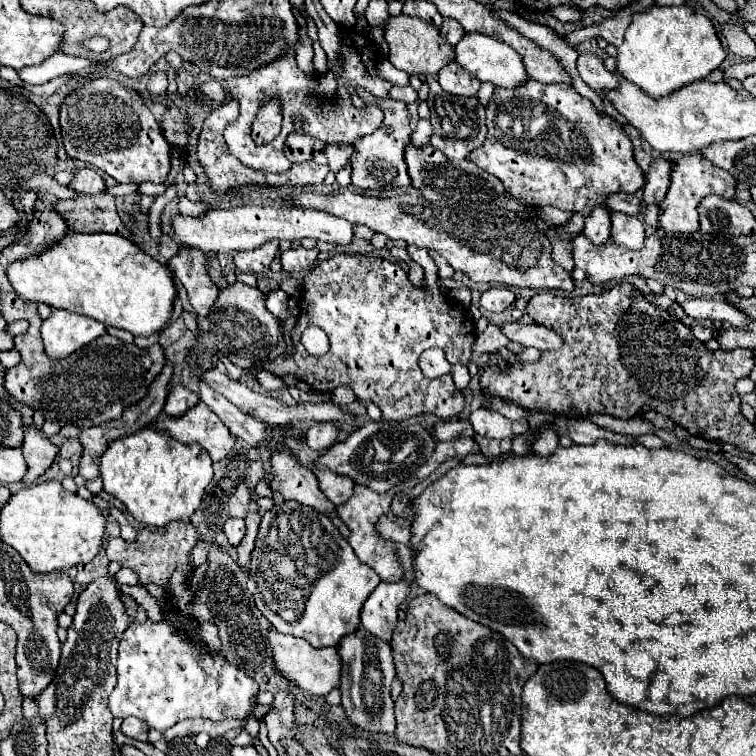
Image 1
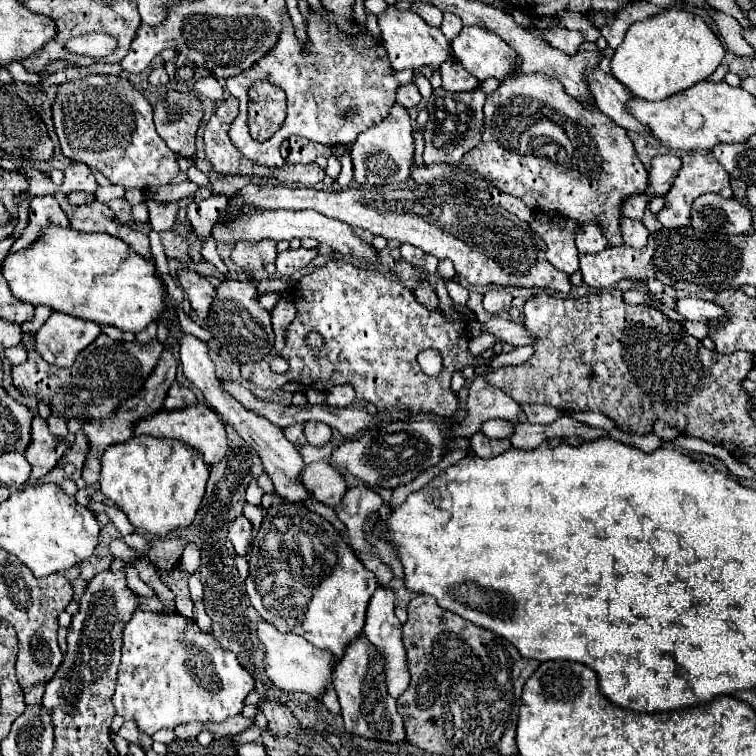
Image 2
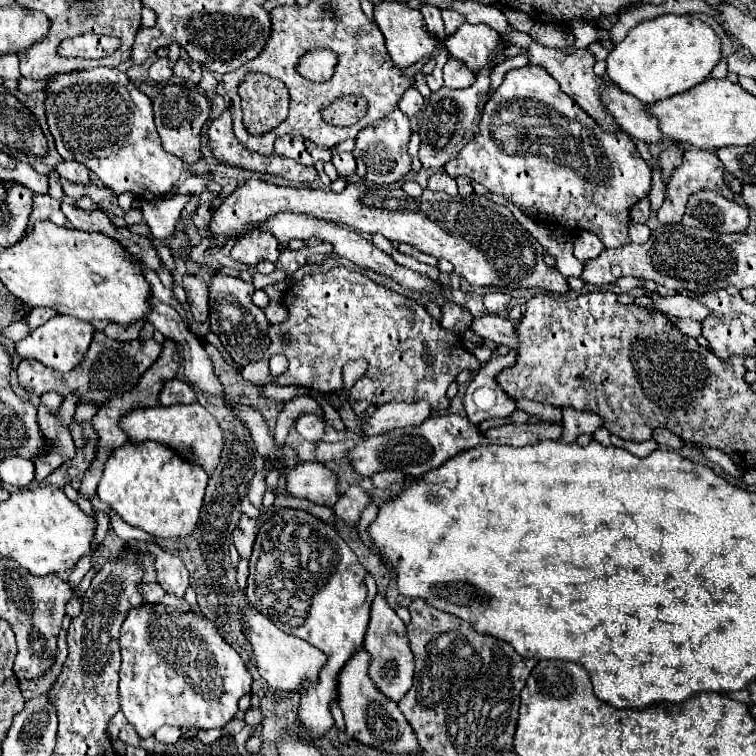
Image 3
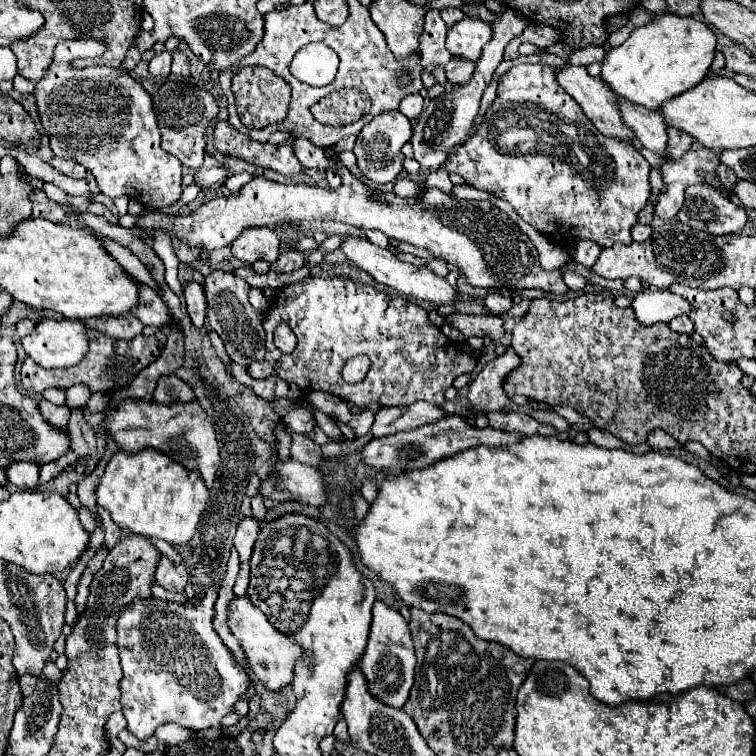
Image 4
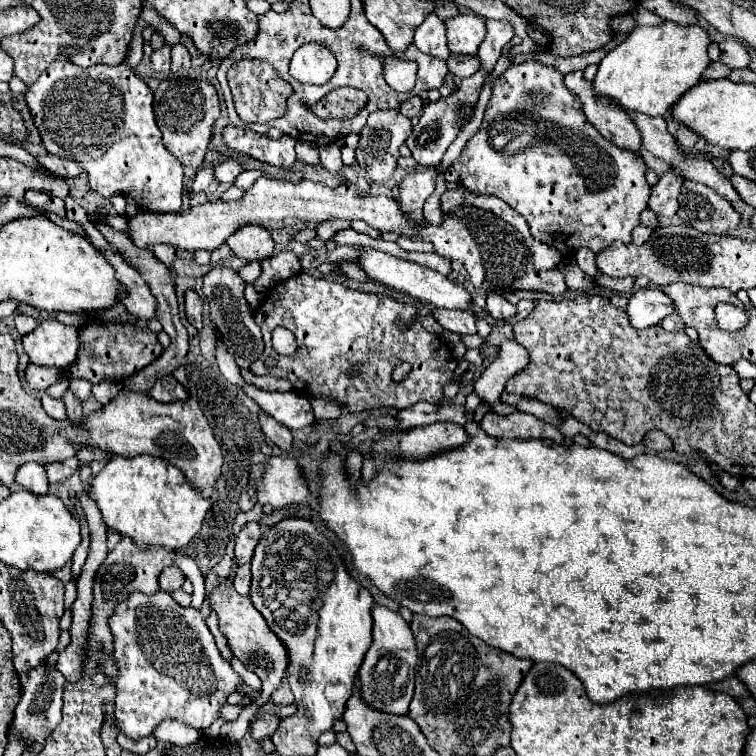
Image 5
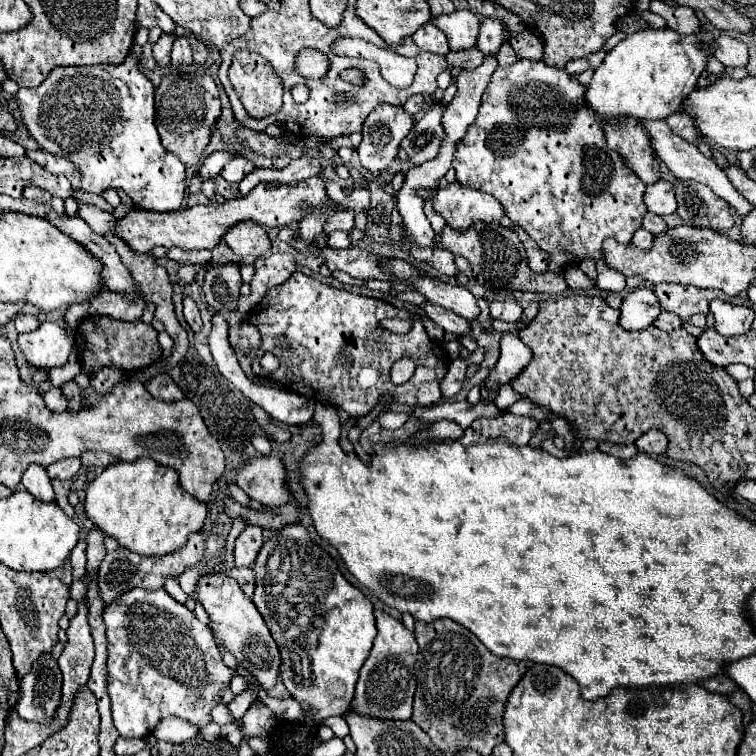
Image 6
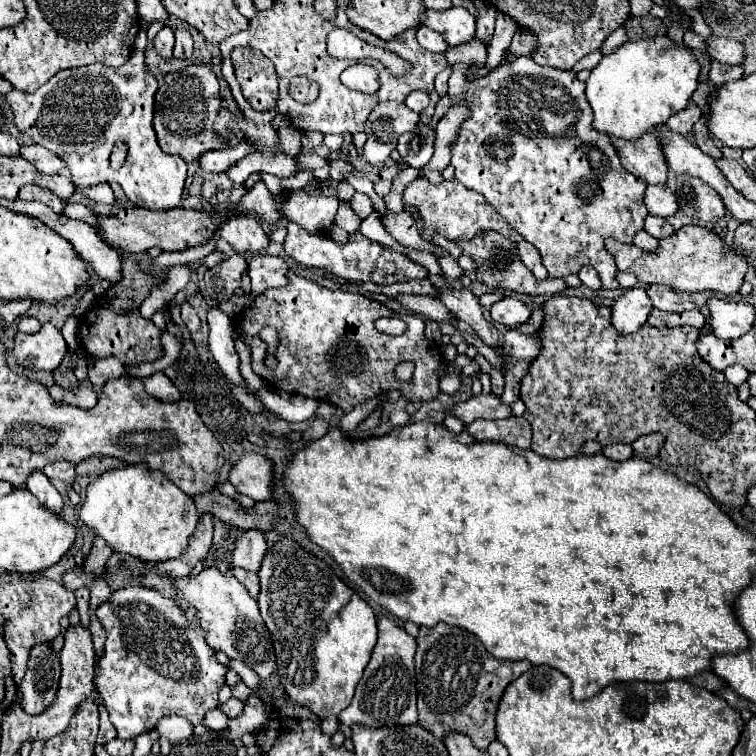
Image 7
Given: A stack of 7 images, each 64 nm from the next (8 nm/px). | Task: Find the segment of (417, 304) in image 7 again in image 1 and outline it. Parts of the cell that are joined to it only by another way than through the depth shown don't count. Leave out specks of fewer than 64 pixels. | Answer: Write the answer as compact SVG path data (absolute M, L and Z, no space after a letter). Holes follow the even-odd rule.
M512 322L502 328L502 332L512 340L524 346L534 346L538 350L556 350L560 348L562 340L552 332L552 328L544 328L540 324L530 322Z

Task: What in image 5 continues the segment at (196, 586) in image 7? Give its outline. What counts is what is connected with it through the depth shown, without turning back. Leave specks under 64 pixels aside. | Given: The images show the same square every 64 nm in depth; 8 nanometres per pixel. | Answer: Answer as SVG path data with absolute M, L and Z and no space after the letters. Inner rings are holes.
M222 580L222 584L212 592L212 610L216 610L218 620L220 620L220 632L228 638L232 652L238 660L244 662L244 666L248 670L252 670L260 680L262 680L262 694L260 698L250 704L236 722L228 722L222 726L222 736L230 738L230 740L240 740L246 730L250 728L250 720L254 718L254 712L258 710L258 706L266 704L270 700L270 694L280 686L282 678L286 678L288 672L288 648L284 646L284 642L280 642L280 638L270 630L270 626L266 624L264 616L252 606L250 598L236 594L236 590L232 588L232 584L228 580Z

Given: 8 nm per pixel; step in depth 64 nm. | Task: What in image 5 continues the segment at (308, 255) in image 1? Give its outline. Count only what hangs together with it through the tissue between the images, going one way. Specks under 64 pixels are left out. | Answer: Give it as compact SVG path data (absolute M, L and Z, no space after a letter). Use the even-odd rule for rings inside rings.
M278 252L268 260L262 260L262 274L254 282L254 288L262 292L278 278L292 278L300 272L300 258L294 252Z

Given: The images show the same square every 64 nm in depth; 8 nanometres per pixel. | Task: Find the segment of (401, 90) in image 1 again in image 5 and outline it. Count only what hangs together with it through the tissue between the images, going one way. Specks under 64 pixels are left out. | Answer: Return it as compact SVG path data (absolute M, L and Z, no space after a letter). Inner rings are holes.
M420 96L408 98L408 100L400 106L400 112L402 112L404 116L408 116L410 120L416 118L416 116L420 116L420 112L422 112L422 98L420 98Z

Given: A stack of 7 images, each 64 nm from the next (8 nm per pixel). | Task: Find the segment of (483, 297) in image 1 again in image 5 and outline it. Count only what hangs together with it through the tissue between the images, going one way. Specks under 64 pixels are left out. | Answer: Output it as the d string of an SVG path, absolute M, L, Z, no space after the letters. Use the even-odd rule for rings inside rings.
M488 294L488 302L486 302L486 310L490 312L492 318L496 320L504 320L516 314L516 306L510 304L506 298L502 298L500 294Z

